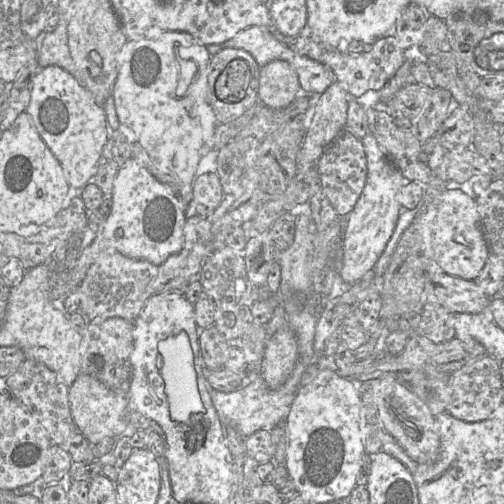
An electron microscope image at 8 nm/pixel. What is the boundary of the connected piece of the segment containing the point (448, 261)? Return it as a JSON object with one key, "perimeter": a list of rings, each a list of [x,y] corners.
{"perimeter":[[[448,189],[443,195],[433,226],[434,260],[452,276],[474,280],[491,254],[480,227],[476,200],[460,189]]]}

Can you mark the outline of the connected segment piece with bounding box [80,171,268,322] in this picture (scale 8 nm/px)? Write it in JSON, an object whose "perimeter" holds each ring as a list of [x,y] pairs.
{"perimeter":[[[244,171],[239,184],[236,185],[236,191],[224,194],[219,206],[211,214],[186,219],[181,251],[171,255],[160,265],[130,258],[117,251],[105,251],[91,264],[80,284],[80,309],[90,321],[120,317],[134,322],[148,298],[170,280],[178,277],[187,280],[197,279],[205,258],[222,249],[226,245],[227,236],[235,228],[254,218],[267,195]]]}

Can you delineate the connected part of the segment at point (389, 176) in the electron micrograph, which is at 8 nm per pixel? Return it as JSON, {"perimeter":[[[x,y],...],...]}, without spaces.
{"perimeter":[[[372,133],[362,143],[367,158],[367,178],[364,189],[353,210],[346,218],[342,239],[342,260],[339,275],[351,286],[373,271],[397,224],[402,207],[399,193],[407,182],[401,171],[389,160]]]}

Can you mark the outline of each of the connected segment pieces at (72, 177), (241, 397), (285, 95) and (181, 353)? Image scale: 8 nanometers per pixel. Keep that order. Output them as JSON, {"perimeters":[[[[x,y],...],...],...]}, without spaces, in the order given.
{"perimeters":[[[[47,66],[40,68],[32,80],[30,101],[25,112],[32,117],[35,134],[61,163],[69,185],[83,189],[96,174],[107,142],[107,118],[103,106],[98,104],[90,92],[69,72],[59,66]]],[[[298,358],[292,373],[277,390],[268,389],[260,374],[248,376],[244,385],[231,393],[211,390],[211,402],[219,420],[224,426],[233,426],[243,437],[248,437],[261,429],[272,429],[278,423],[285,421],[296,392],[301,386],[301,378],[306,367]]],[[[273,60],[261,67],[258,90],[261,104],[284,109],[300,94],[298,74],[289,62]]],[[[186,332],[160,340],[157,349],[156,366],[165,383],[170,419],[174,422],[186,422],[191,414],[205,413],[197,388],[193,352]]]]}

